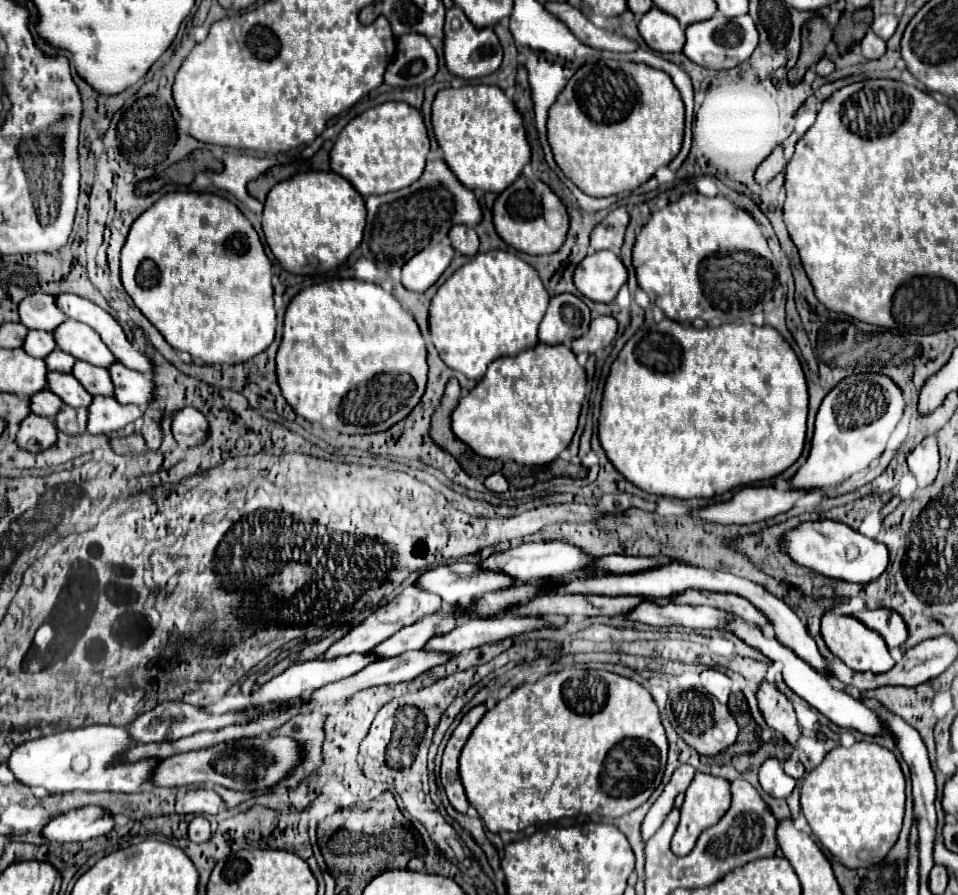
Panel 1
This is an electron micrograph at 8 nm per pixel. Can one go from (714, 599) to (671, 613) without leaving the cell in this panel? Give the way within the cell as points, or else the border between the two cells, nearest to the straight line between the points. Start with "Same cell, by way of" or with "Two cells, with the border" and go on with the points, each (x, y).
Two cells, with the border (653, 600), (661, 605), (675, 602), (683, 605), (711, 606), (719, 608), (719, 611), (729, 612), (731, 615), (737, 616), (737, 619)

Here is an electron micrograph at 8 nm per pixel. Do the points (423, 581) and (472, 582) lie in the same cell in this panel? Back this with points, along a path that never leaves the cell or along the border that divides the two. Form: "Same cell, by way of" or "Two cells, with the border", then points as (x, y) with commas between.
Same cell, by way of (467, 589)

